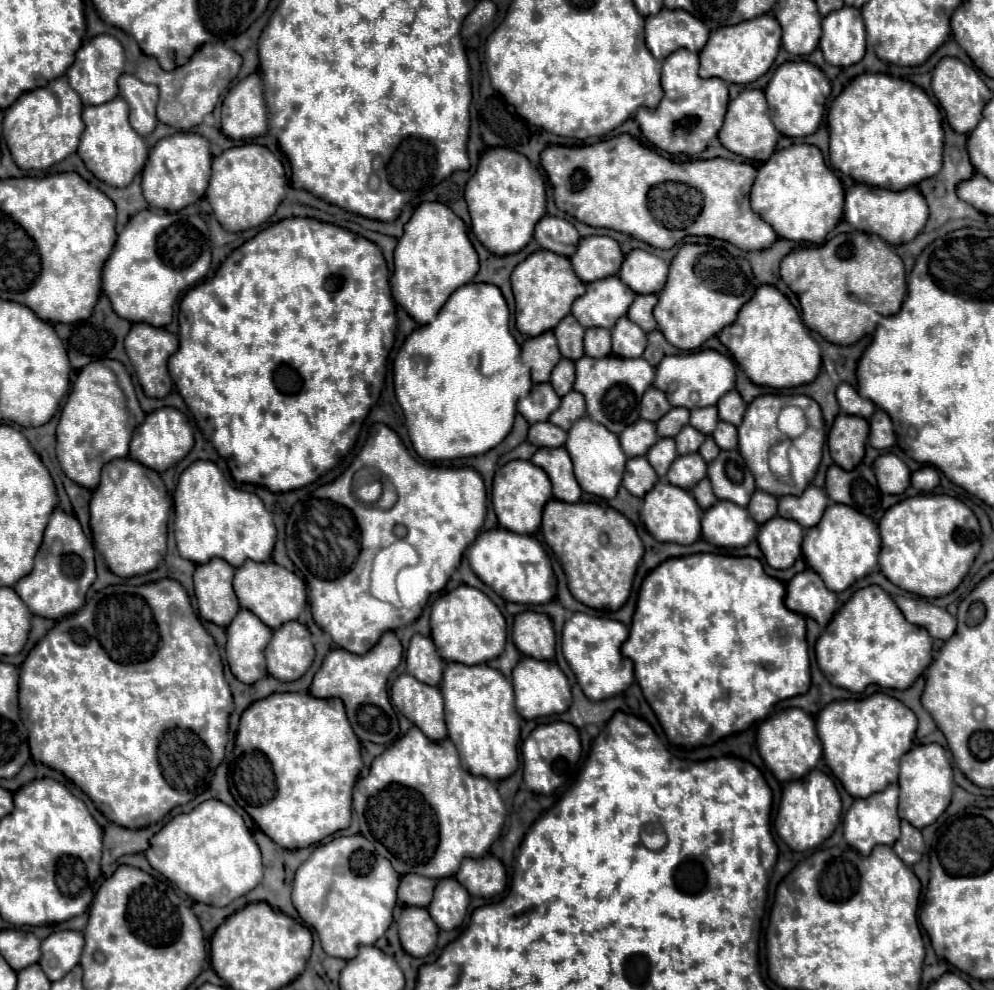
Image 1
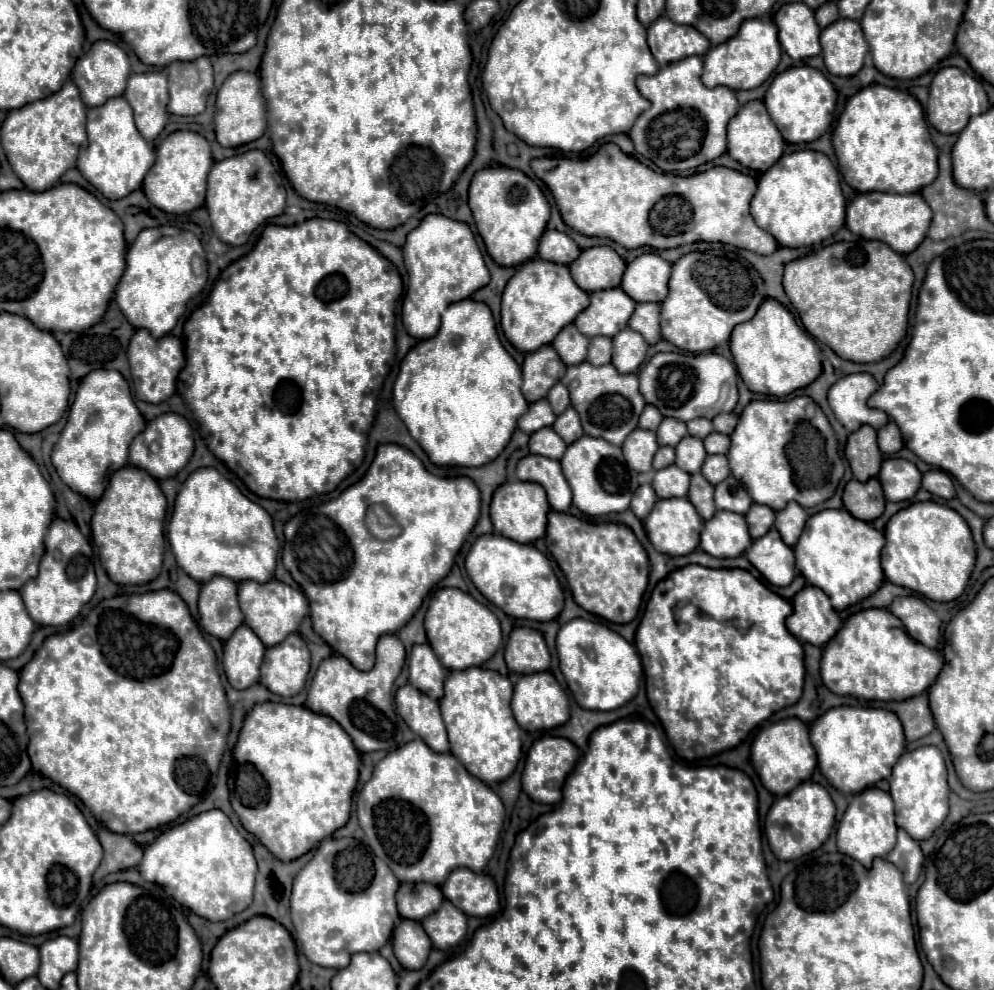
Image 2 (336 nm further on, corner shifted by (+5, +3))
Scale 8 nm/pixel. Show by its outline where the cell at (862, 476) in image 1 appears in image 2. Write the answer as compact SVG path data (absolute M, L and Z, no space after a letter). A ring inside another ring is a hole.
M870 478L868 482L850 480L844 486L842 502L844 502L844 508L850 514L854 514L854 518L872 522L872 520L876 520L884 512L886 498L882 494L878 478Z

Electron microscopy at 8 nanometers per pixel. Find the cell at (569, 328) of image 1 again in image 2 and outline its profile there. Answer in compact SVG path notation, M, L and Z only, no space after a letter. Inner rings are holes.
M574 324L564 326L558 336L552 342L554 350L558 350L558 356L566 366L578 364L586 360L586 350L588 350L588 338L576 330Z

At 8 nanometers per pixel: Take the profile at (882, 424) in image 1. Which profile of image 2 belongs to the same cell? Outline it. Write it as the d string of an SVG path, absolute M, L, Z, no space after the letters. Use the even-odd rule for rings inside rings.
M892 420L886 426L882 426L882 430L878 430L878 446L884 454L892 454L892 452L898 452L902 448L900 430Z

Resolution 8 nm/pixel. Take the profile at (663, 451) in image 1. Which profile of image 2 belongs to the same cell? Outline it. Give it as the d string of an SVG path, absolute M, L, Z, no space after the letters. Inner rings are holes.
M660 446L658 452L656 452L656 456L654 456L654 462L652 462L654 470L666 468L670 464L674 464L674 448L672 446Z

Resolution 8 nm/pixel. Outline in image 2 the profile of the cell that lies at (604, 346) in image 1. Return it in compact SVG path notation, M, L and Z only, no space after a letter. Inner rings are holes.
M594 336L590 338L590 346L588 346L588 362L594 362L596 366L610 362L612 358L612 340L606 336Z

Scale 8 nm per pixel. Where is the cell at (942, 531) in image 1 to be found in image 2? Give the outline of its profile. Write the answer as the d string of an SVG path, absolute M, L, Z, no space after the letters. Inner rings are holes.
M914 502L896 512L886 528L886 546L882 550L882 570L886 580L910 588L930 600L950 602L956 600L974 570L974 540L964 518L940 502Z

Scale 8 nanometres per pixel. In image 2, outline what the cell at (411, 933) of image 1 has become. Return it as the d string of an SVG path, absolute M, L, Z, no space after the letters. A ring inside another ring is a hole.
M400 920L394 930L392 946L398 962L408 970L420 970L432 950L432 942L422 930L422 924L414 920Z

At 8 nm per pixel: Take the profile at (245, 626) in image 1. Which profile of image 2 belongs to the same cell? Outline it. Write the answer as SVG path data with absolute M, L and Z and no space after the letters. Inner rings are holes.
M246 624L226 640L222 666L232 688L246 690L258 682L264 652L266 646Z

